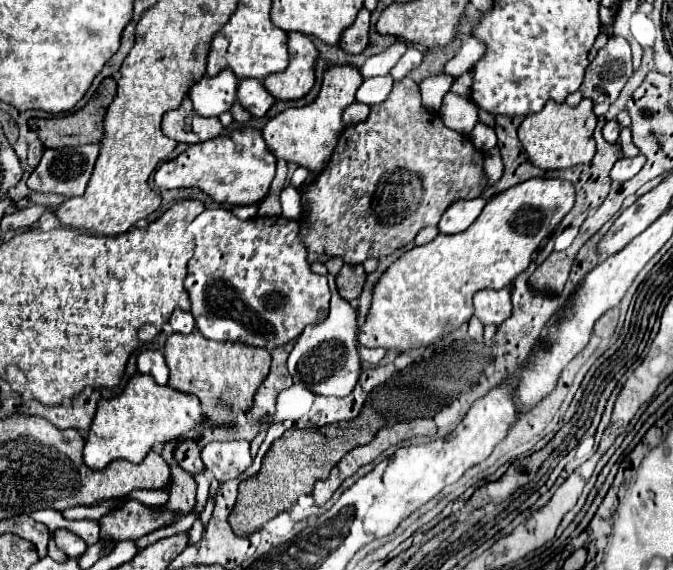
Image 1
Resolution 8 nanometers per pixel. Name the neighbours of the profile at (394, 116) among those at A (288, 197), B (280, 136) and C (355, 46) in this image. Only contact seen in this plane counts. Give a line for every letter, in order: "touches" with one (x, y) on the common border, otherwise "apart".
A: touches (301, 199)
B: touches (326, 162)
C: apart

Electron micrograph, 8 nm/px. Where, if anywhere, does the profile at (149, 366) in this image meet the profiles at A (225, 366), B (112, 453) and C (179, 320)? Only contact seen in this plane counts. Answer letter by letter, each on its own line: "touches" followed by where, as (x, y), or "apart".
A: touches (166, 365)
B: touches (152, 377)
C: apart

